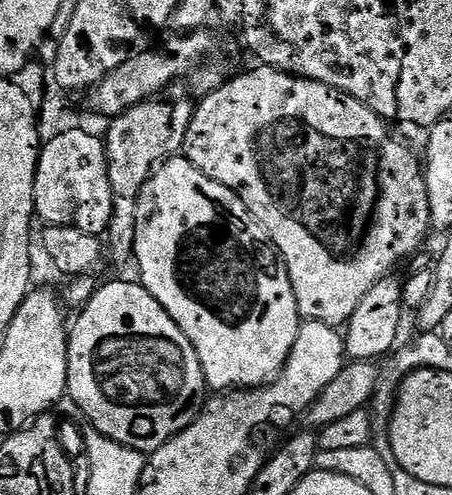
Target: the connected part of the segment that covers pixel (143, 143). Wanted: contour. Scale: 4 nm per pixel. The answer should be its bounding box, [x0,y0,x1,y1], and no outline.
[105,98,193,260]

